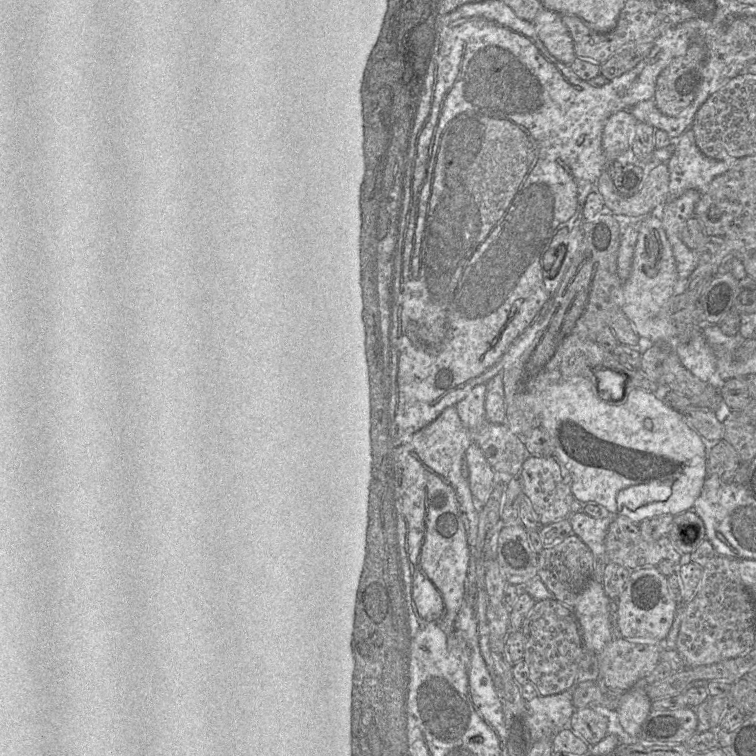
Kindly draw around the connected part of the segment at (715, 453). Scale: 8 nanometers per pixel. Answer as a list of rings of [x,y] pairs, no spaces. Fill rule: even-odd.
[[[722,439],[708,454],[708,475],[717,475],[724,482],[733,482],[734,474],[741,462],[735,448]]]

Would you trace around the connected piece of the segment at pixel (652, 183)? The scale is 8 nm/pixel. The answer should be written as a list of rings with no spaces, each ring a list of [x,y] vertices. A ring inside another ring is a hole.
[[[667,163],[651,170],[641,190],[630,197],[621,196],[614,185],[609,184],[608,173],[603,170],[598,180],[605,209],[614,216],[646,217],[660,210],[669,200],[669,171]]]

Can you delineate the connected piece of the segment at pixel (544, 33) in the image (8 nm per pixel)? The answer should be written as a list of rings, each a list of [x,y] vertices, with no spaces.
[[[542,9],[533,24],[548,52],[559,62],[570,66],[576,59],[576,54],[572,37],[564,26],[561,15]]]

